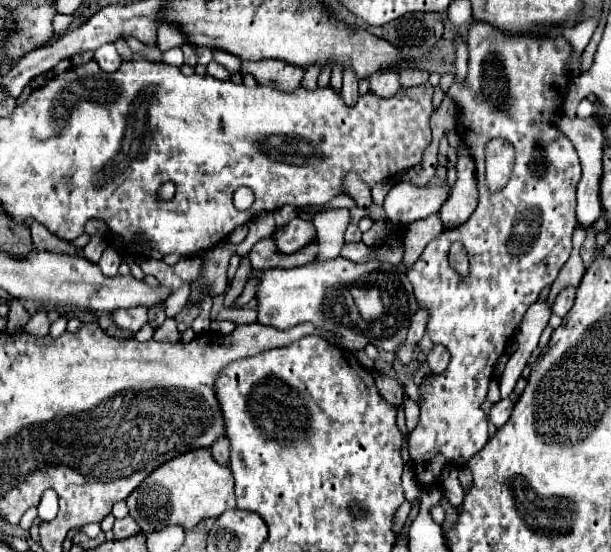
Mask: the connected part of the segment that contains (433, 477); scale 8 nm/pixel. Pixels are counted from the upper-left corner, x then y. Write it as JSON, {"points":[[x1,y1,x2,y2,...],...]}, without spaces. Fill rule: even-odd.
{"points":[[476,21,468,29,466,43,470,51,468,75,464,83,454,81,446,95,452,97,454,107,458,109,456,131,460,141,468,147,476,163,478,207,466,223,452,231,442,231,442,235,430,241,418,261,406,271,418,305,430,309,428,335,432,343,444,345,452,355,446,371,442,375,432,375,430,387,422,389,420,423,410,433,410,459,414,461,414,473,420,485,436,483,444,465,464,465,486,445,488,417,480,405,486,399,494,363,506,351,508,341,516,335,526,309,538,299,544,287,554,283,558,271,568,261,572,253,572,231,576,227,576,185,580,179,580,163,574,145,554,123,570,85,568,61,574,53,572,45,560,33,546,37,512,35],[494,137,502,137,516,147,516,165,500,195,490,195,484,183,484,145],[454,241,460,241,470,255,468,281,460,281,460,277,450,273,448,249]]}

